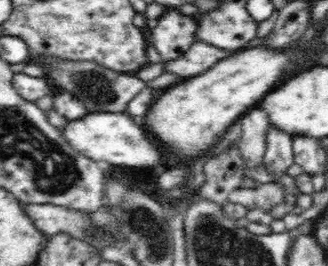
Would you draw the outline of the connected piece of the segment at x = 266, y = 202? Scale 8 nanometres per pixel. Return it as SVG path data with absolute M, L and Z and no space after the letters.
M273 181L266 184L257 183L254 189L234 189L228 195L228 202L240 204L248 210L259 207L268 213L285 200L284 188L280 183Z

